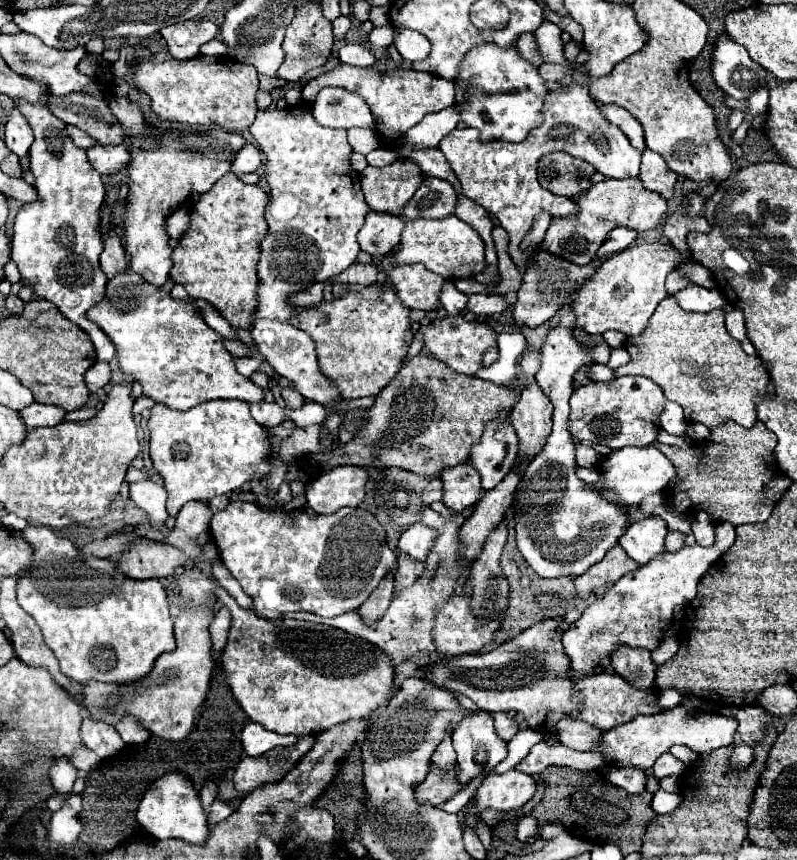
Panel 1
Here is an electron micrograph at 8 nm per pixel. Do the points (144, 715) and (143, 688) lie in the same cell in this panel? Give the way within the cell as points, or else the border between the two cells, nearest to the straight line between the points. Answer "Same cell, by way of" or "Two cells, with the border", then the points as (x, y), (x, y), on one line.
Same cell, by way of (143, 702)

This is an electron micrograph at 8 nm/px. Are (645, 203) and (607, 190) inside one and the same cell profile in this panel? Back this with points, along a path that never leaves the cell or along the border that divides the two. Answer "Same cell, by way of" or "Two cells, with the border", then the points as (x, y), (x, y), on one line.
Same cell, by way of (627, 193)

